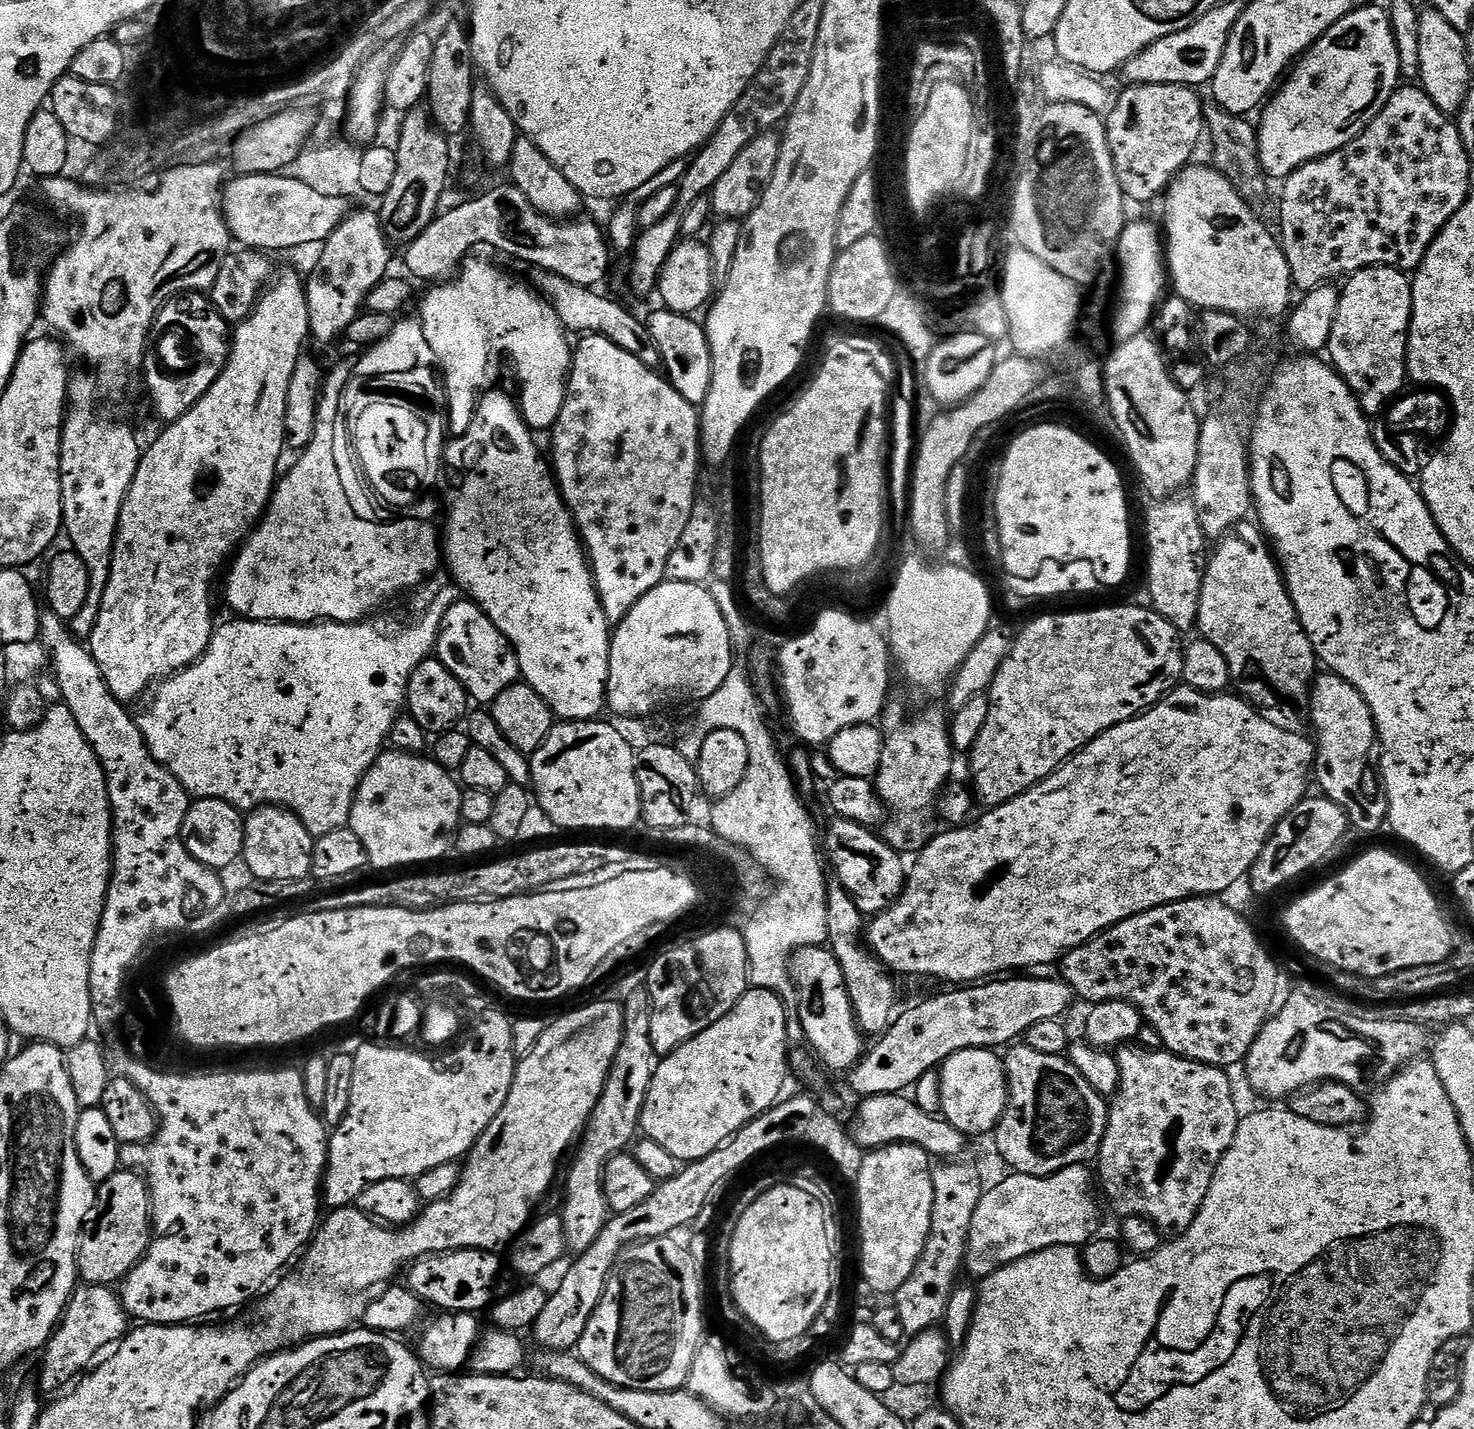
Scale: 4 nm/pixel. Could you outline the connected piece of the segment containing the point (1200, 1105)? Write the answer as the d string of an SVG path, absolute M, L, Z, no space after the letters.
M1121 1046L1115 1049L1114 1055L1120 1071L1120 1085L1108 1109L1106 1134L1100 1143L1098 1153L1098 1161L1100 1160L1099 1187L1101 1189L1104 1187L1104 1192L1108 1195L1108 1200L1112 1203L1112 1208L1117 1212L1118 1217L1141 1216L1148 1219L1161 1233L1167 1234L1169 1232L1169 1237L1183 1236L1184 1231L1194 1222L1194 1218L1206 1198L1206 1190L1210 1190L1210 1182L1214 1178L1216 1168L1220 1165L1221 1158L1226 1154L1230 1142L1234 1142L1236 1128L1242 1119L1241 1113L1236 1113L1236 1100L1232 1097L1232 1084L1228 1081L1229 1073L1223 1068L1215 1068L1209 1064L1175 1056L1174 1053L1167 1050L1151 1052L1139 1046Z

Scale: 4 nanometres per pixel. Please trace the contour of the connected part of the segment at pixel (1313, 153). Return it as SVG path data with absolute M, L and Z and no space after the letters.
M1369 6L1346 14L1346 18L1330 26L1330 30L1326 30L1326 34L1322 34L1322 38L1318 38L1318 42L1295 61L1278 91L1267 101L1264 117L1258 120L1264 175L1283 178L1306 162L1334 154L1334 150L1358 138L1358 134L1374 122L1401 84L1398 46L1394 42L1394 30L1387 11L1383 7Z

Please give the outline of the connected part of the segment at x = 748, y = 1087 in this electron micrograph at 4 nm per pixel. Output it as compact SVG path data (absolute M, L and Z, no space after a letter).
M749 987L724 1018L702 1030L702 1034L679 1044L657 1063L642 1106L640 1132L647 1139L658 1142L658 1146L670 1150L677 1162L691 1162L714 1154L714 1150L732 1139L742 1126L776 1107L782 1096L784 1079L790 1073L789 1015L789 1009L776 994L768 989Z

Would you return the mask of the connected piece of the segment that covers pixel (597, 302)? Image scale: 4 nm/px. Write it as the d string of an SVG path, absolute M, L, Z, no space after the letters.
M540 270L536 273L536 290L551 304L565 329L578 330L580 334L591 332L593 335L608 336L618 346L635 352L644 364L656 366L661 363L660 352L648 337L647 327L641 321L639 324L618 301L602 296L593 287L578 285L554 272Z

